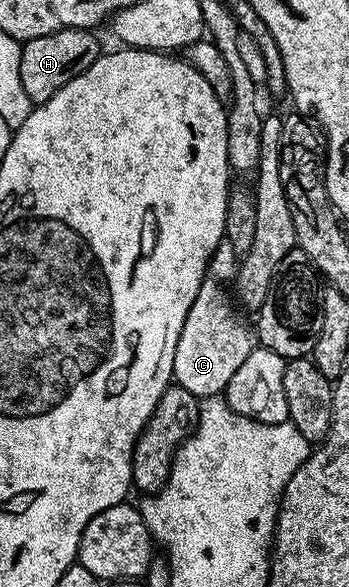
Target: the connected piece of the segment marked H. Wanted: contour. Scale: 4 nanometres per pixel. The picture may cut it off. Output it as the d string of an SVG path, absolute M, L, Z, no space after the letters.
M62 28L50 34L42 34L42 38L23 41L20 50L20 73L22 74L22 90L32 100L33 105L45 104L74 78L78 78L102 54L100 40L95 31L86 28Z

